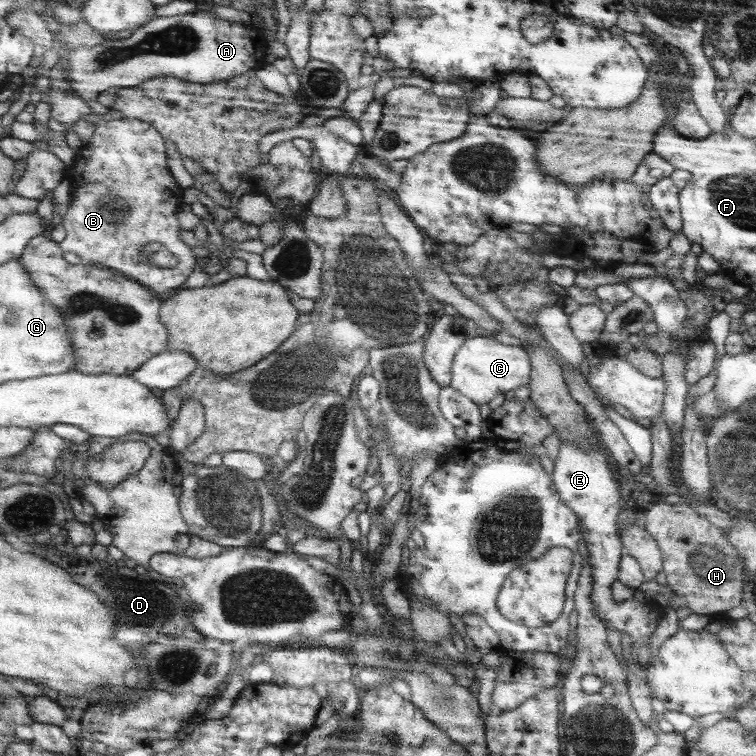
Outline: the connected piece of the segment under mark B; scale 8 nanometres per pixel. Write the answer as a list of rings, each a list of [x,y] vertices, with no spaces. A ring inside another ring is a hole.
[[[123,116],[110,121],[99,120],[95,124],[91,142],[76,150],[73,165],[67,170],[67,178],[73,188],[73,201],[62,217],[66,237],[60,242],[60,247],[65,252],[73,252],[84,263],[113,269],[147,286],[162,298],[168,297],[167,292],[178,290],[179,286],[193,274],[197,257],[191,246],[185,244],[180,237],[182,229],[177,220],[177,212],[183,204],[181,202],[183,188],[177,185],[167,166],[165,138],[151,122]],[[151,242],[159,242],[174,254],[178,258],[177,266],[163,268],[149,262],[143,256],[143,248],[145,244]]]

